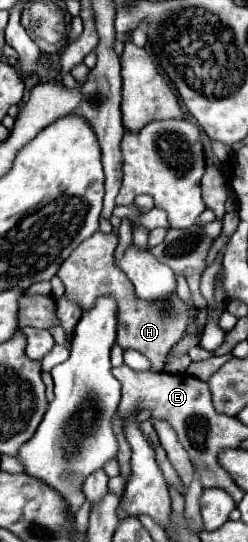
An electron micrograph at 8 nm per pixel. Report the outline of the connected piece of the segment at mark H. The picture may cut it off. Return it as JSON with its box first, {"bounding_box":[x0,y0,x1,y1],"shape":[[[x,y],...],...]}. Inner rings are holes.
{"bounding_box":[58,231,198,371],"shape":[[[96,231],[90,239],[82,241],[82,245],[78,245],[78,249],[74,249],[74,253],[62,263],[62,267],[58,269],[58,277],[66,287],[66,295],[72,301],[78,301],[78,305],[82,305],[82,311],[88,311],[102,295],[114,297],[118,305],[116,343],[148,357],[152,363],[152,371],[162,371],[166,355],[184,337],[186,327],[196,317],[198,309],[194,305],[184,303],[176,293],[174,297],[170,297],[170,305],[146,305],[146,301],[138,301],[128,277],[124,277],[124,273],[114,265],[113,255],[117,243],[115,232],[108,234]]]}

